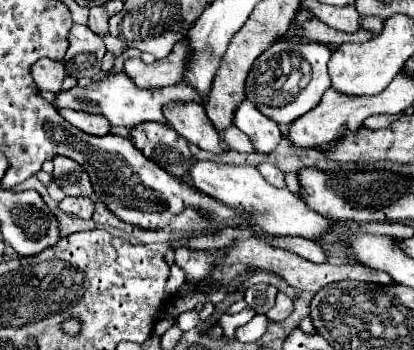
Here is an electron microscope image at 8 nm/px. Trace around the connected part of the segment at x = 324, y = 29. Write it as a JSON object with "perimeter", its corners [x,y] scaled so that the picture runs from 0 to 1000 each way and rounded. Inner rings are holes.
{"perimeter":[[[756,51],[756,57],[737,63],[727,109],[756,114],[756,120],[775,120],[775,126],[790,126],[790,131],[824,131],[833,120],[886,120],[891,114],[891,97],[872,97],[872,91],[838,97],[838,91],[795,80],[775,57]]]}

